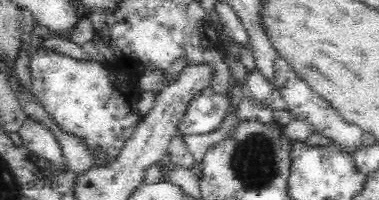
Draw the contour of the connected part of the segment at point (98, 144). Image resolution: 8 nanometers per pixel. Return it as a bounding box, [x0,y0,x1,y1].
[29,46,142,167]

